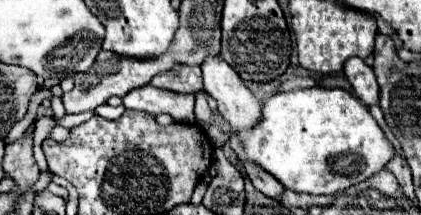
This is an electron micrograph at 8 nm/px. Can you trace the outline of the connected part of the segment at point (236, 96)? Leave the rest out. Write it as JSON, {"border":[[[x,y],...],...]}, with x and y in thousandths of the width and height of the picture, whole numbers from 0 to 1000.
{"border":[[[499,265],[485,284],[480,340],[485,414],[513,460],[518,516],[546,572],[551,619],[589,609],[618,563],[618,470],[527,265]]]}

